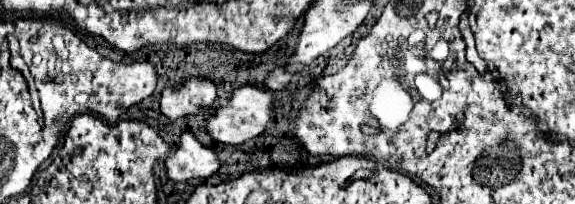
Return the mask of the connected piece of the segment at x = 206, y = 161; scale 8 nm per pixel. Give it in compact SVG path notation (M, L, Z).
M182 133L180 145L166 159L166 173L172 181L188 181L210 177L220 169L220 159L214 147L202 145L192 133Z

